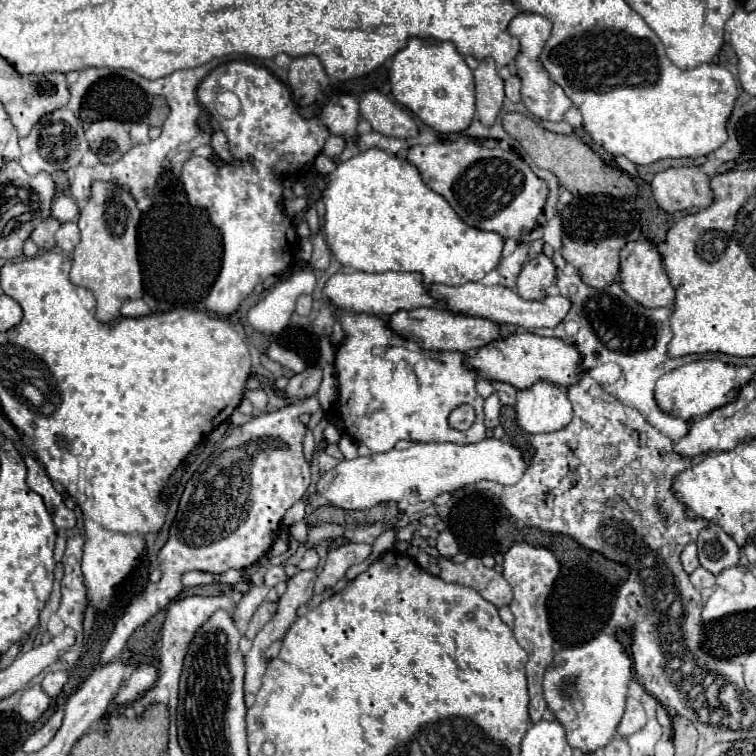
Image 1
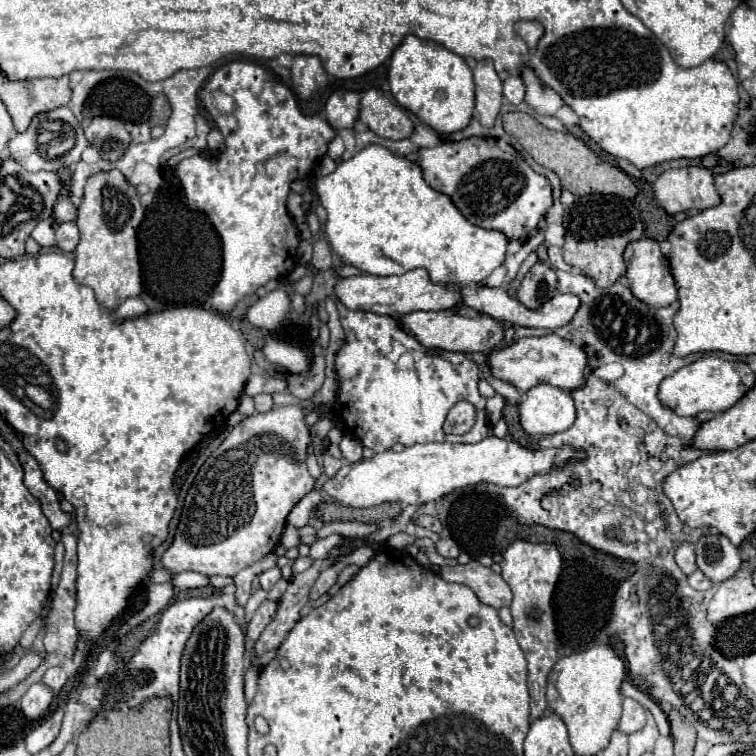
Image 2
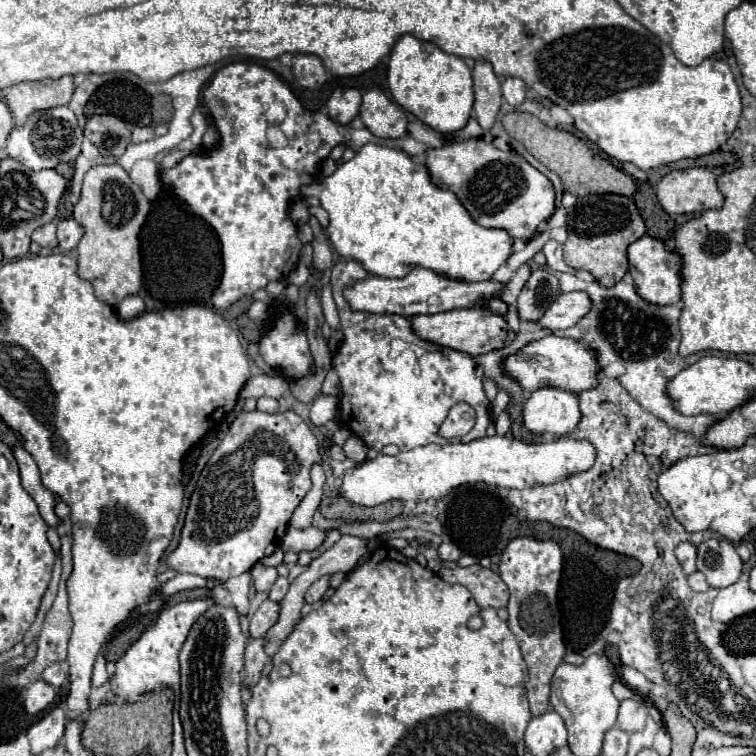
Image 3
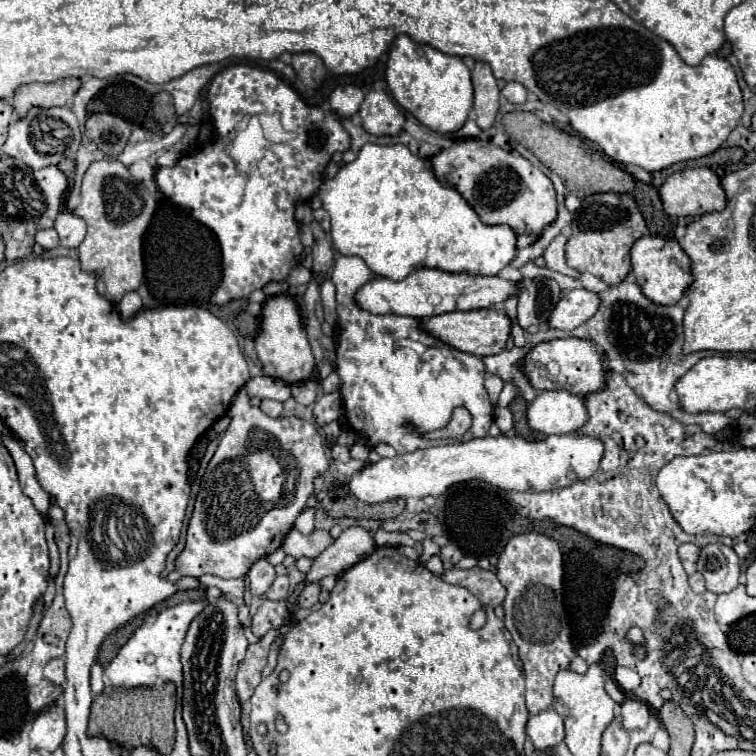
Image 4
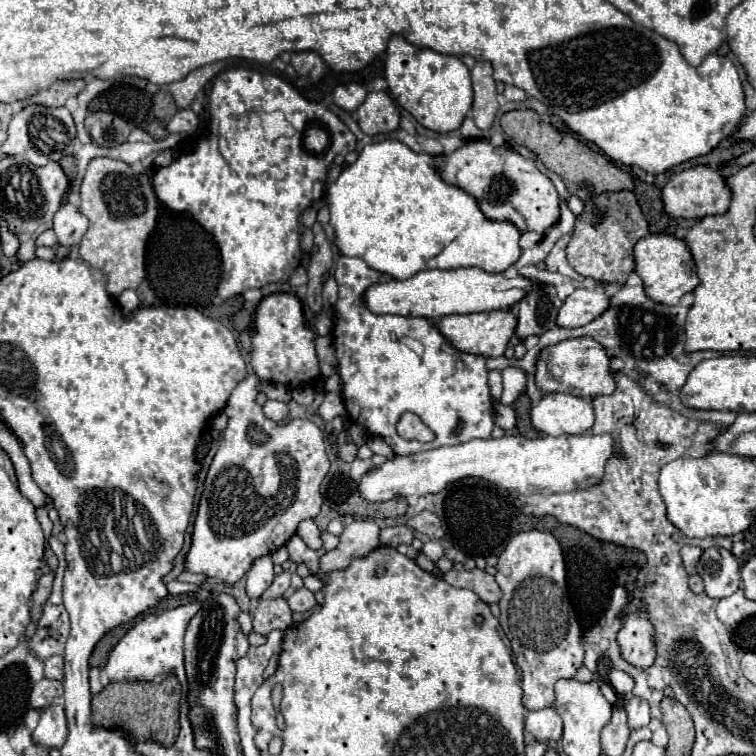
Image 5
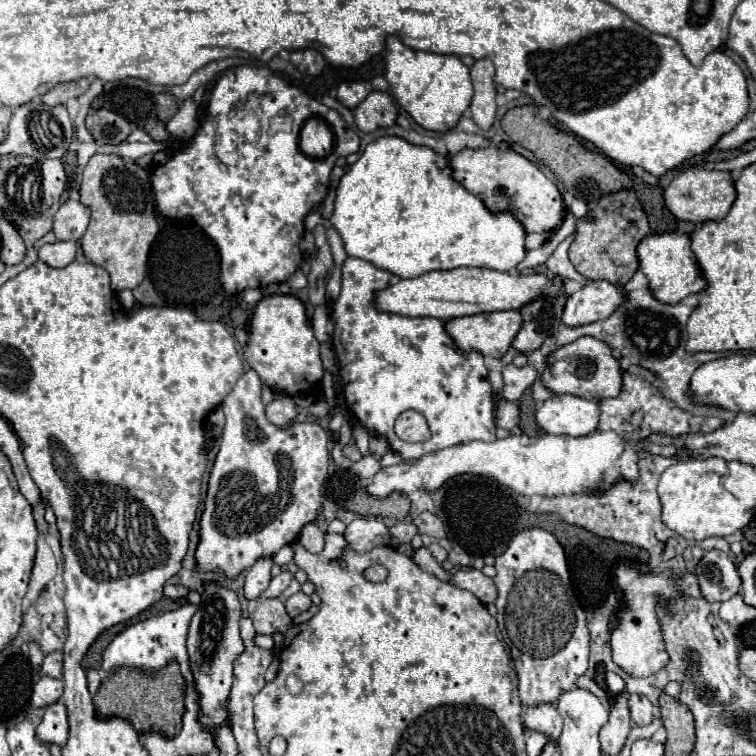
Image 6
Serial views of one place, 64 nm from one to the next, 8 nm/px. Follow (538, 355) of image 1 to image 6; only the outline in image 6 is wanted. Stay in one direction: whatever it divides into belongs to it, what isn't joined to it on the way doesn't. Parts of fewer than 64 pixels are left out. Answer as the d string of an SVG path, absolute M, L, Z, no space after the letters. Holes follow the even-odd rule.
M580 336L578 340L554 350L546 358L546 368L542 372L542 384L554 394L574 394L586 400L598 400L598 398L602 400L602 398L620 394L622 370L606 342L592 338L592 336Z

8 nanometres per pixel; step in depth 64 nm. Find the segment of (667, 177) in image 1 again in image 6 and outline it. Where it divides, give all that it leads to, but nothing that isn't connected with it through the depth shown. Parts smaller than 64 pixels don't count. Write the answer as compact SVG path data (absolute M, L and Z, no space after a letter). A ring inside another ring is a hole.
M688 168L688 170L684 170L664 190L666 208L676 218L690 220L690 222L722 220L728 214L734 200L736 200L736 190L734 190L732 174L730 172L718 172L718 170L704 170L704 168Z

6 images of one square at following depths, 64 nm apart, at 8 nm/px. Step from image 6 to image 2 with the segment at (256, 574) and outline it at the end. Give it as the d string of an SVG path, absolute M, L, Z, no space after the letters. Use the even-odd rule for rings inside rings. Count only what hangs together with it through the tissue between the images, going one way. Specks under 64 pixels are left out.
M274 566L274 568L270 568L270 570L266 570L266 572L262 572L260 574L260 586L264 588L264 590L270 590L278 580L280 580L280 568L278 566Z

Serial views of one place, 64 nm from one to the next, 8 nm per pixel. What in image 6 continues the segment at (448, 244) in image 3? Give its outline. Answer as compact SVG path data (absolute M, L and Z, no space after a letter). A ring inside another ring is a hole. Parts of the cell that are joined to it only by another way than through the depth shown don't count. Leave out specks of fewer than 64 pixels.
M382 136L364 148L358 162L350 166L336 188L330 222L338 230L348 256L372 262L376 268L400 278L416 278L430 270L460 266L510 272L526 256L526 230L510 212L492 214L478 196L472 196L450 176L446 156L424 146L414 146L398 136Z

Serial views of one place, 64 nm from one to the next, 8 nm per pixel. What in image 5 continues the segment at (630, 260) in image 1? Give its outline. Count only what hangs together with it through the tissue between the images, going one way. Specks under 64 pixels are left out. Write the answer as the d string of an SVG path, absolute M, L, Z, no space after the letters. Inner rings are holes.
M648 234L638 240L634 246L634 262L636 272L644 282L644 290L648 298L654 302L674 306L686 292L692 292L698 286L698 276L694 270L694 260L684 240L668 234Z

